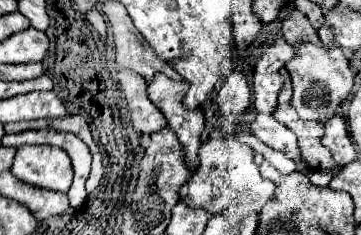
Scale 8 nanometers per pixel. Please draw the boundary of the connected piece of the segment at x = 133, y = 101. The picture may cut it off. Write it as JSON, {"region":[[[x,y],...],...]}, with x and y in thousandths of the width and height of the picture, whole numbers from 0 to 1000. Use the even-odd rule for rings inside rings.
{"region":[[[330,294],[324,302],[335,379],[346,396],[357,472],[363,472],[363,523],[380,566],[429,566],[463,532],[452,481],[418,447],[418,421],[407,413],[407,345],[385,328],[385,311],[363,311],[363,294]]]}

